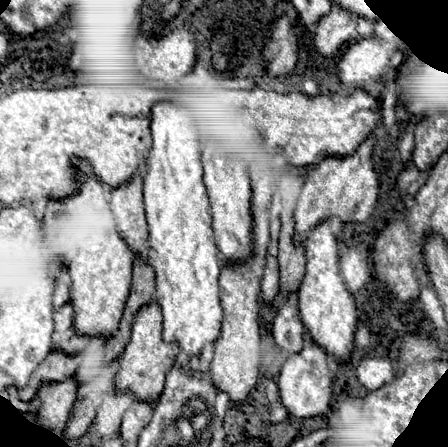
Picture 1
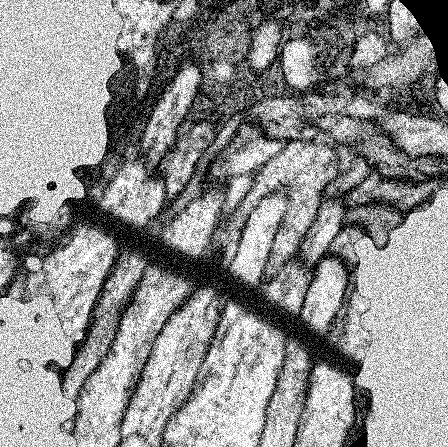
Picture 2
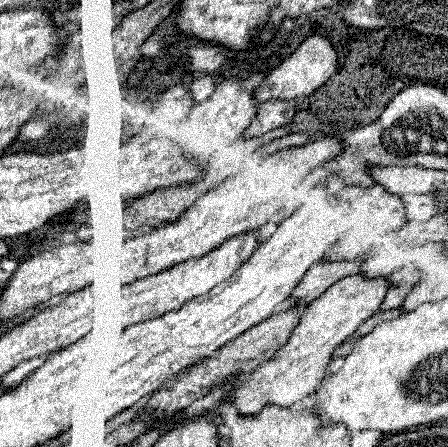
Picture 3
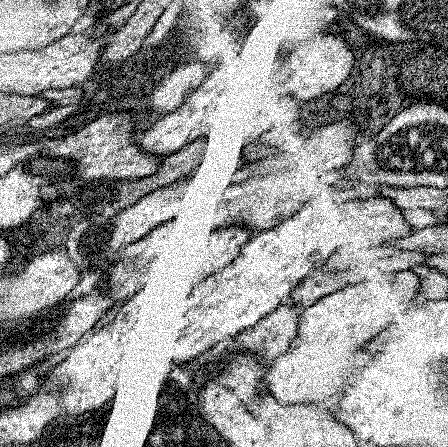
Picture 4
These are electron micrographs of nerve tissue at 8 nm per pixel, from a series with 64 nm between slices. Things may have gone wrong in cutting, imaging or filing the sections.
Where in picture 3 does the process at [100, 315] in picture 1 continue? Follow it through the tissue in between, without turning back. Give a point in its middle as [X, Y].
[293, 374]

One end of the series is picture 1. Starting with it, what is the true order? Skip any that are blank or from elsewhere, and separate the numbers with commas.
1, 4, 3, 2

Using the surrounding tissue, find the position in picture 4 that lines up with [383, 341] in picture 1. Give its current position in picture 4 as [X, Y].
[222, 7]

